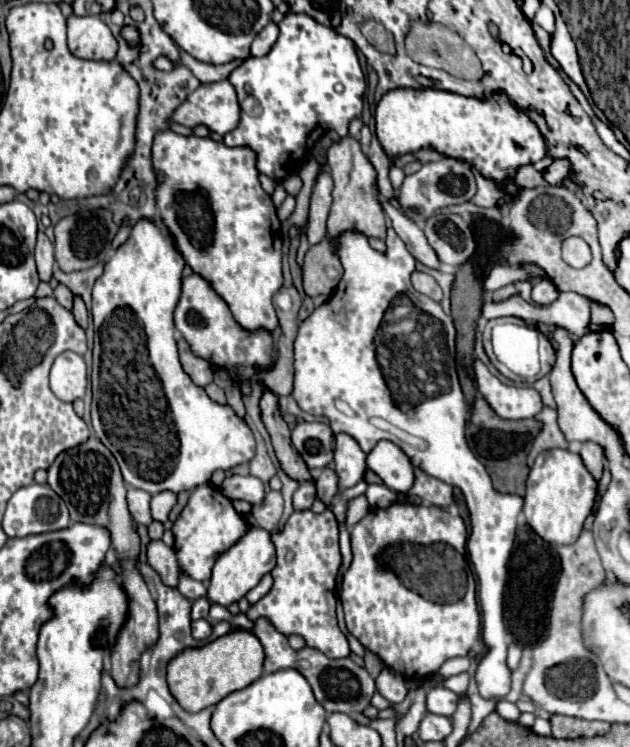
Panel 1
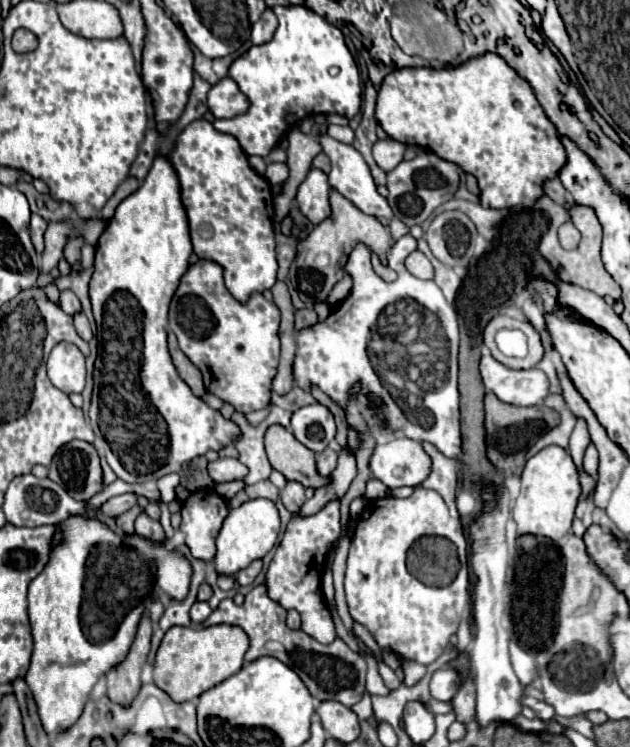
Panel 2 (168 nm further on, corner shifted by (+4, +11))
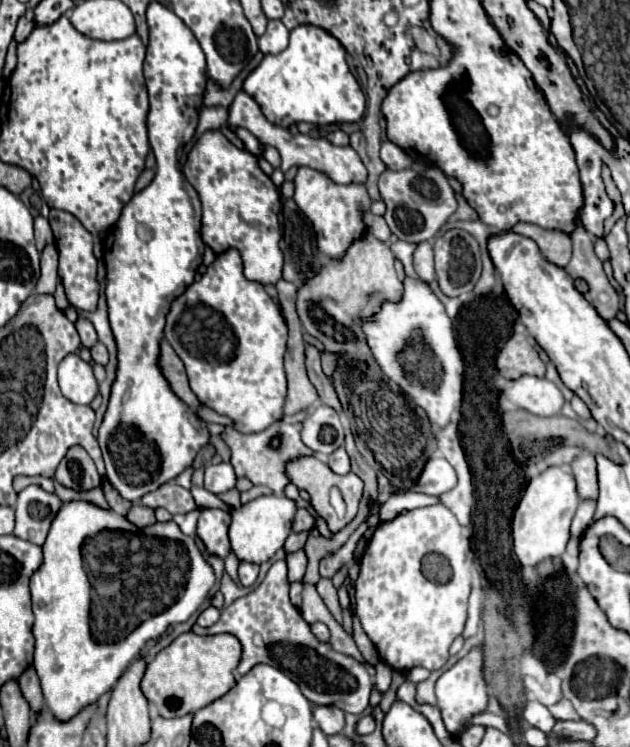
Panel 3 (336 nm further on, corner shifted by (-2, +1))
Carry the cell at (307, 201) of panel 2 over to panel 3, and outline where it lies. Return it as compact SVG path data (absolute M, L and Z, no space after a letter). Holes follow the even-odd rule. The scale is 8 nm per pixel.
M299 167L293 183L295 183L293 201L313 223L319 251L325 253L327 257L341 259L345 255L345 251L351 247L351 243L361 239L367 231L365 221L363 221L363 213L371 205L367 187L363 183L339 185L339 183L331 181L325 173L311 169L311 167Z

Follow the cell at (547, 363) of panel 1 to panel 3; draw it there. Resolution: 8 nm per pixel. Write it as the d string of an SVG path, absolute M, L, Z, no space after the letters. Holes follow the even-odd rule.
M511 335L509 343L503 347L503 351L497 357L497 371L505 379L519 379L523 375L545 375L545 365L539 359L537 351L531 347L525 335Z

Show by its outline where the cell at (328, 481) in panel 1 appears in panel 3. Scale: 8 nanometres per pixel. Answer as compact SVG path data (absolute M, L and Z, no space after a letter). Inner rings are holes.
M339 447L337 451L333 451L333 453L329 455L329 459L327 459L327 465L329 465L335 473L339 473L339 475L349 473L349 455L347 455L345 447Z

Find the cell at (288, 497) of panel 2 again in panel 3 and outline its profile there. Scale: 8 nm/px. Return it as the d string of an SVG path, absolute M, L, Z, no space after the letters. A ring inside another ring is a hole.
M299 509L299 511L297 511L295 523L293 523L293 531L295 531L295 533L301 533L301 531L311 533L311 531L313 531L313 517L311 517L305 509Z

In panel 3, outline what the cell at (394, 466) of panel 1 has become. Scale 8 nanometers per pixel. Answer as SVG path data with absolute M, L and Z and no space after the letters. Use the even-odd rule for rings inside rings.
M431 457L413 491L425 493L425 495L443 495L451 491L455 485L457 485L457 473L449 465L449 461L443 457Z

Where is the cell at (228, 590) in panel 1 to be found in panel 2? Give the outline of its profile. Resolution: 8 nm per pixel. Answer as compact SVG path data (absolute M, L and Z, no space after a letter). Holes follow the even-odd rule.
M253 499L237 509L231 509L217 537L217 555L213 559L215 571L227 577L237 575L251 561L265 557L275 547L277 535L279 535L279 513L275 509L275 503L265 499Z

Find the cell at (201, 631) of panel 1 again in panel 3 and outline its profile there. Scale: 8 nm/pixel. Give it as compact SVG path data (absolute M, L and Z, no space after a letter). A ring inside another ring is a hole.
M213 605L207 607L207 609L197 617L197 623L199 623L201 627L211 627L211 625L217 623L217 621L219 621L219 609L215 609Z

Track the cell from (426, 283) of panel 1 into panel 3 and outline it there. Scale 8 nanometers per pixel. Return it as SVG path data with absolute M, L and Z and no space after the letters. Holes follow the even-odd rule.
M423 241L423 243L417 245L417 249L413 253L413 265L415 265L415 273L425 283L429 283L429 281L435 279L435 269L433 269L433 243L431 241Z

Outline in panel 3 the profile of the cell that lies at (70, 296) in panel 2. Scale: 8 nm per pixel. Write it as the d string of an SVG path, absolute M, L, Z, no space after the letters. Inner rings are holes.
M79 317L79 321L75 323L75 327L77 327L77 331L79 331L81 345L83 345L83 347L87 347L87 349L91 349L91 347L97 343L97 333L95 333L95 329L93 329L91 321L87 321L87 319Z

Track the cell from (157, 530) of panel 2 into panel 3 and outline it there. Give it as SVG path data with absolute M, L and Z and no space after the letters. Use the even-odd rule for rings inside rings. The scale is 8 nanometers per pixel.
M133 503L131 509L127 511L127 519L131 523L135 523L137 527L147 527L151 523L155 523L155 511L151 507L145 507L143 503Z

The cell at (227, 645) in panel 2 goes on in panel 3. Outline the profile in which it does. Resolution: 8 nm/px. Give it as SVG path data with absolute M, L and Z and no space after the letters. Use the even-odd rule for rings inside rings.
M193 631L179 635L169 647L161 649L151 663L147 663L141 691L149 703L153 703L161 717L181 717L195 713L215 699L223 697L233 685L233 669L239 665L241 647L233 635L201 637ZM169 699L169 705L167 705Z

